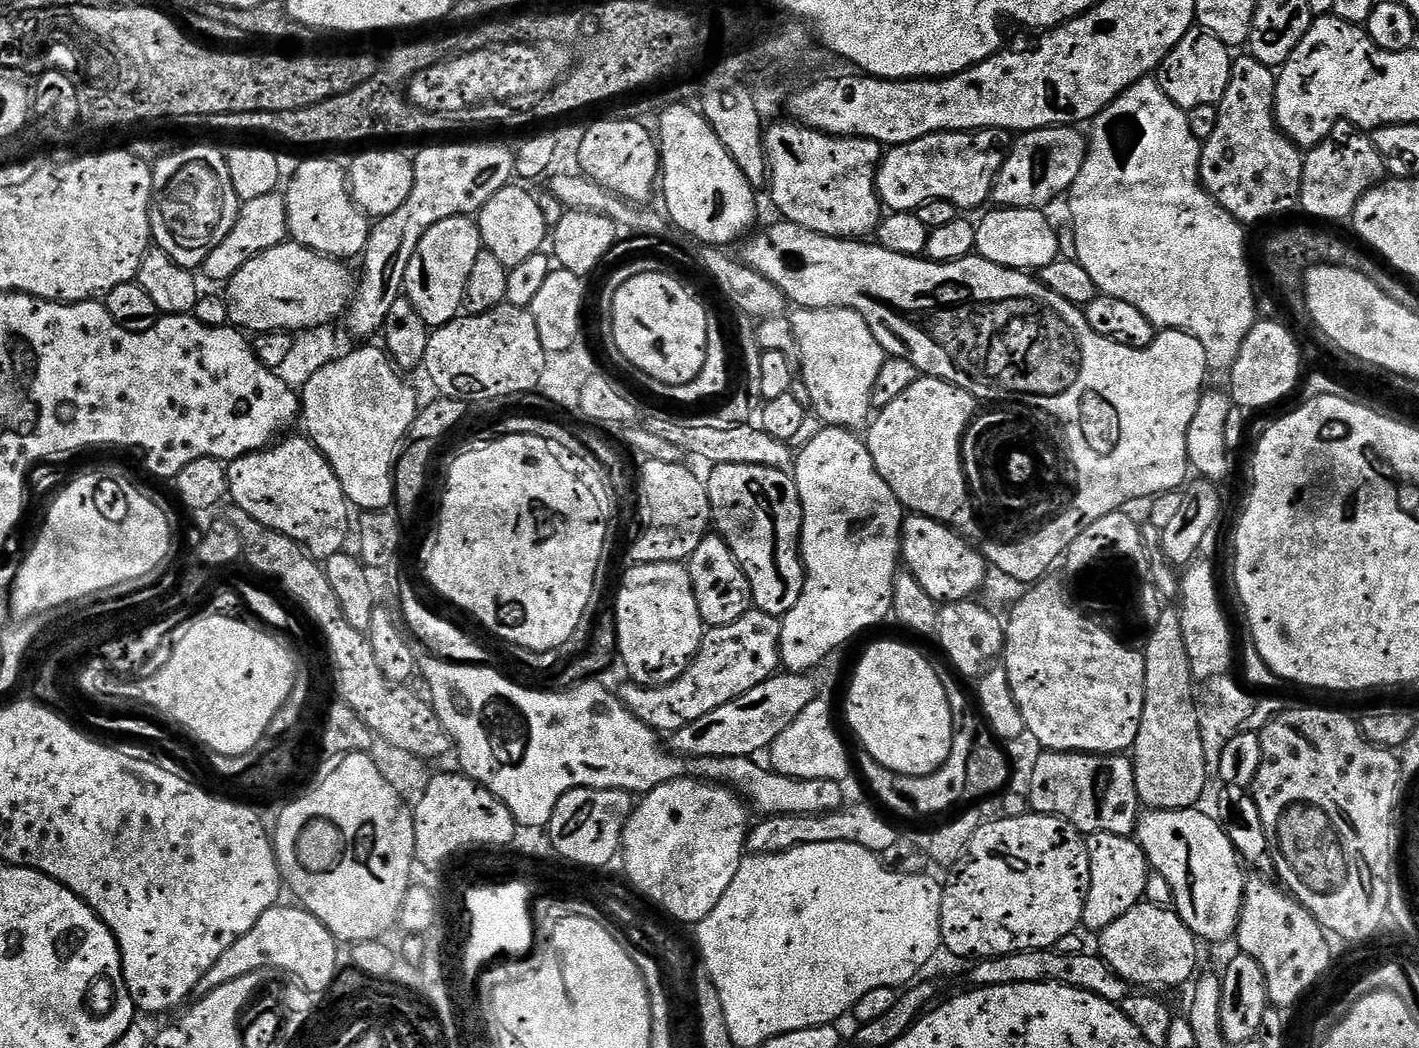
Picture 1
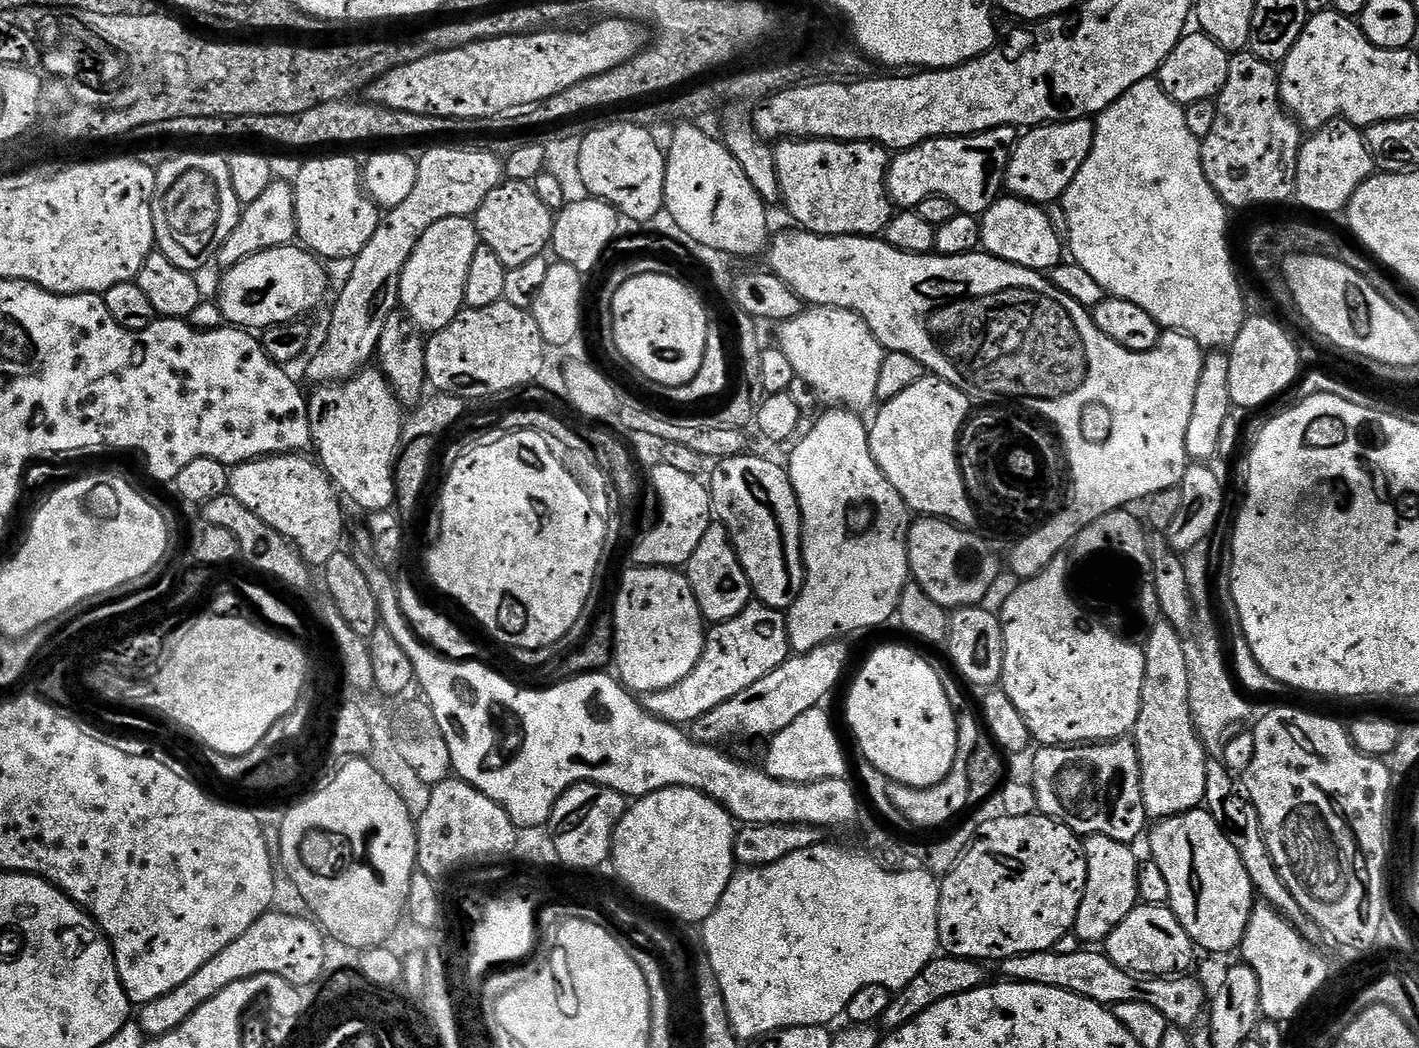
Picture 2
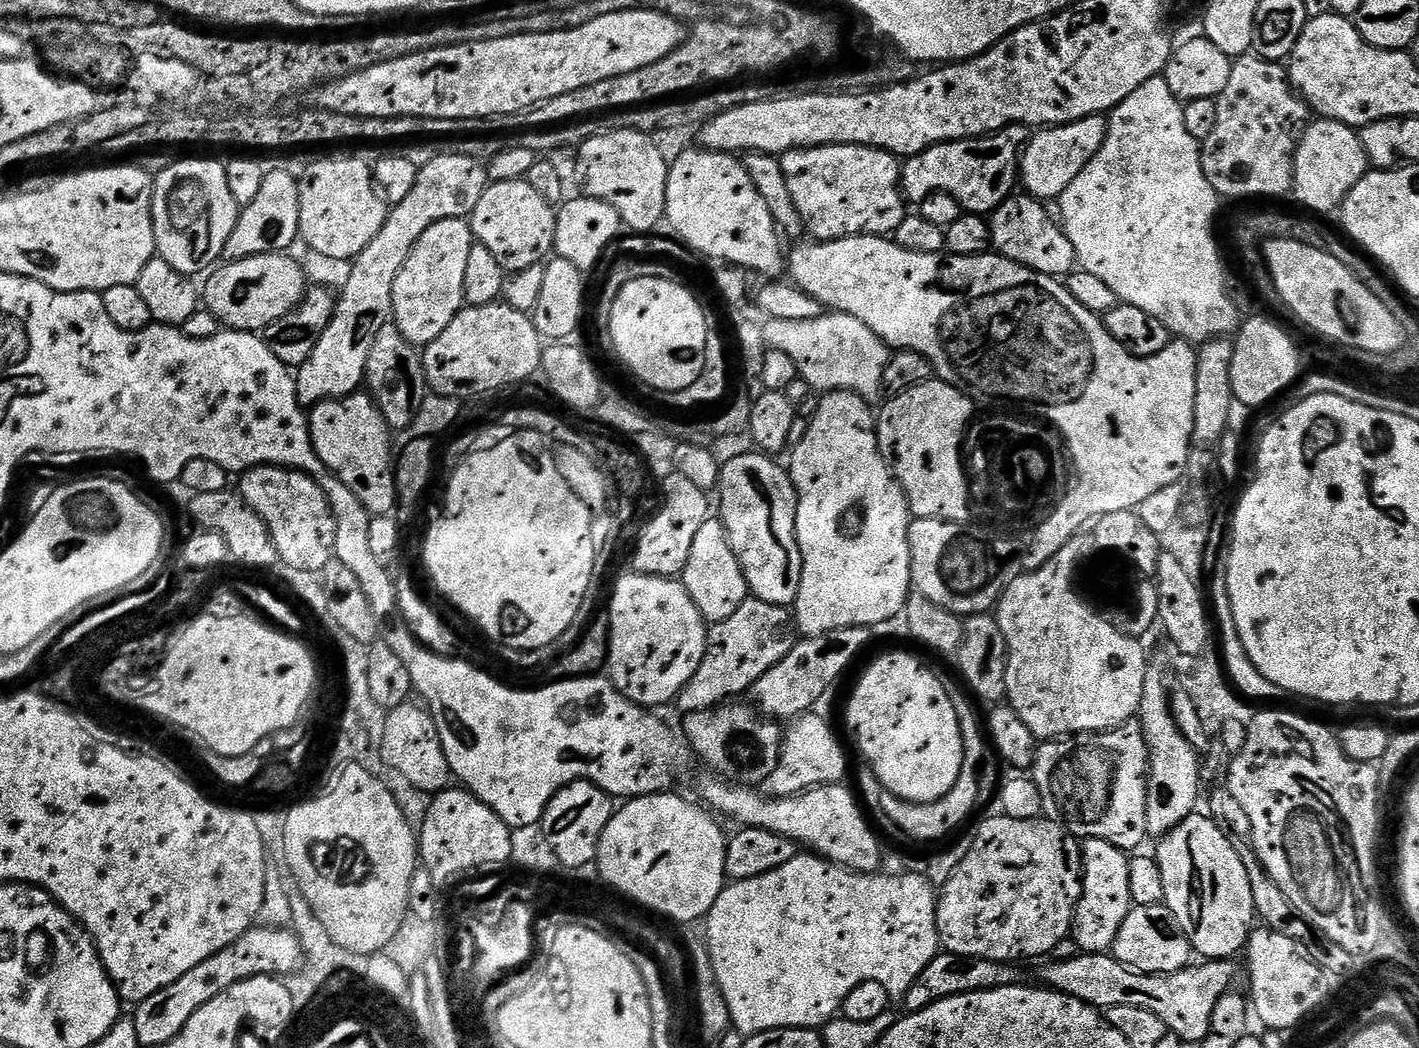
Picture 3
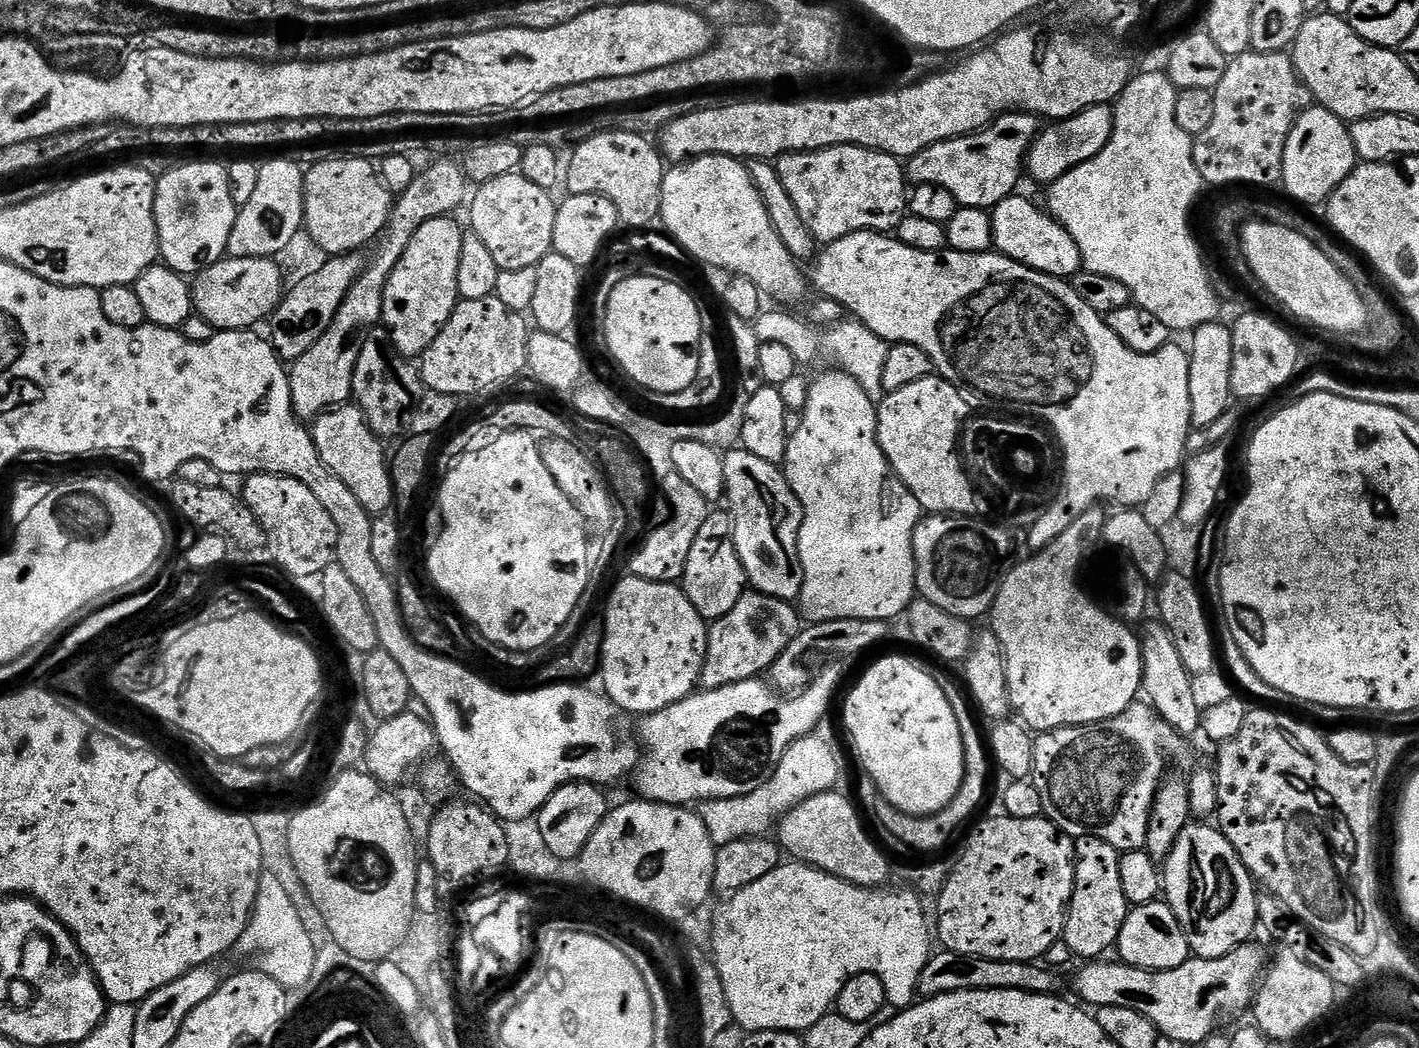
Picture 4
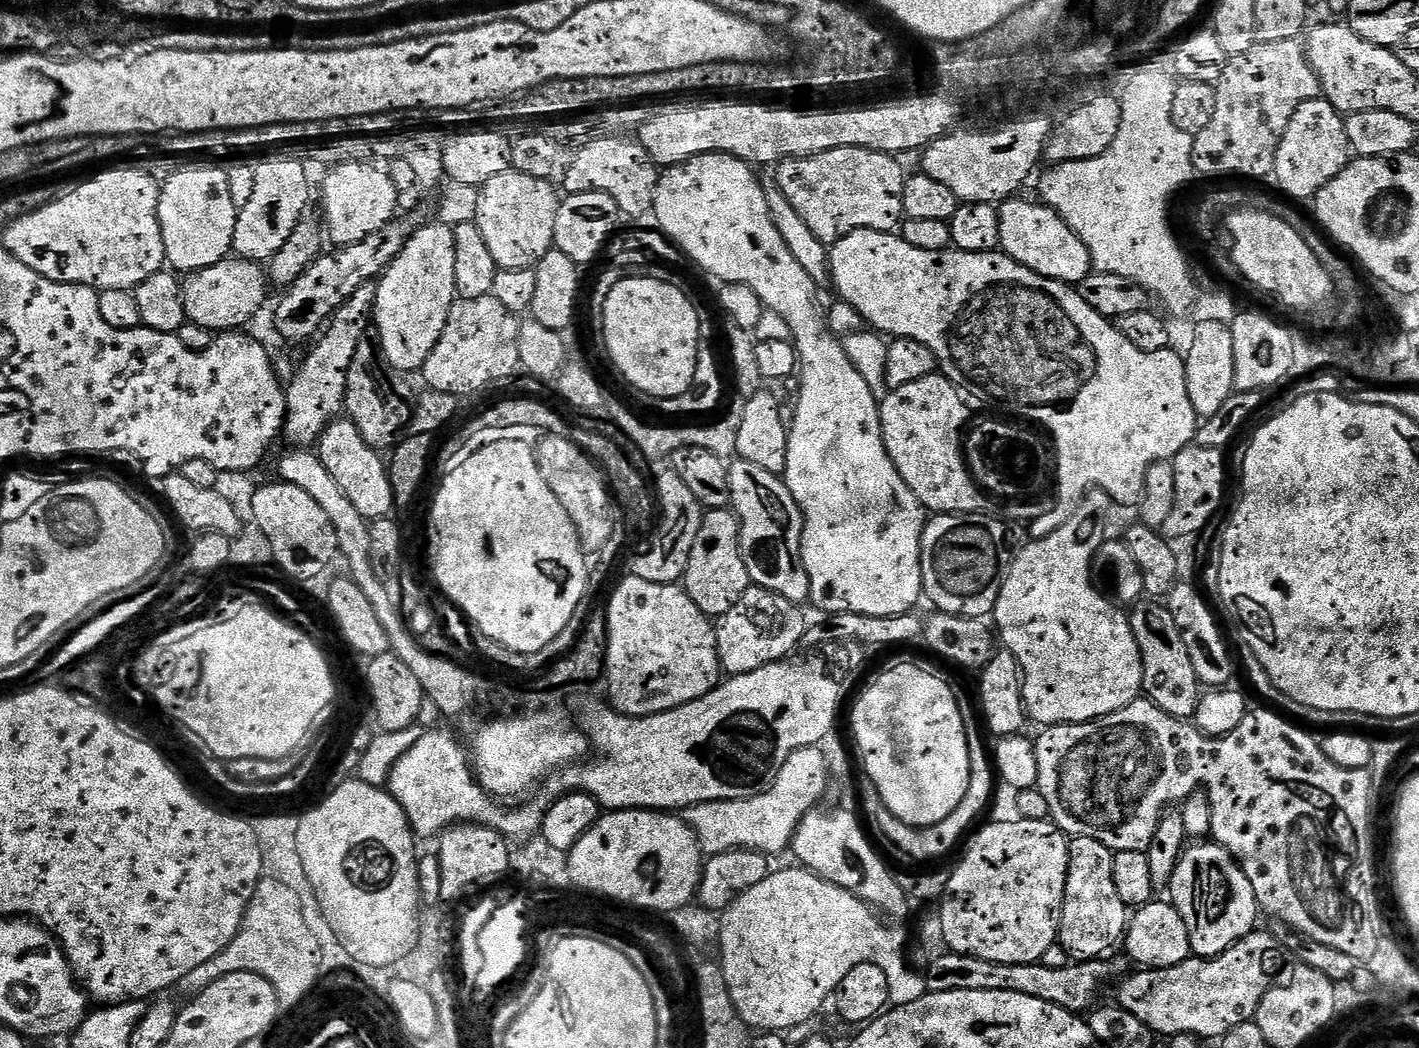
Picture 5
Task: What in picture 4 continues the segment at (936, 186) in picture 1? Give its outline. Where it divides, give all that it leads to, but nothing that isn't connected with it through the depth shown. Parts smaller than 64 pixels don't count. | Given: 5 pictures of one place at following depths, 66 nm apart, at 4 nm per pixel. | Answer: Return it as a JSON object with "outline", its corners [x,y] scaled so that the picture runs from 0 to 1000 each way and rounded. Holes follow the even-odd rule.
{"outline":[[[708,109],[698,120],[686,126],[684,130],[676,130],[672,134],[665,134],[642,150],[638,156],[639,171],[643,177],[665,177],[666,181],[669,181],[669,185],[672,185],[674,192],[679,198],[698,200],[717,182],[716,175],[719,172],[719,164],[720,168],[722,163],[724,143],[734,125],[734,115],[727,109]]]}

